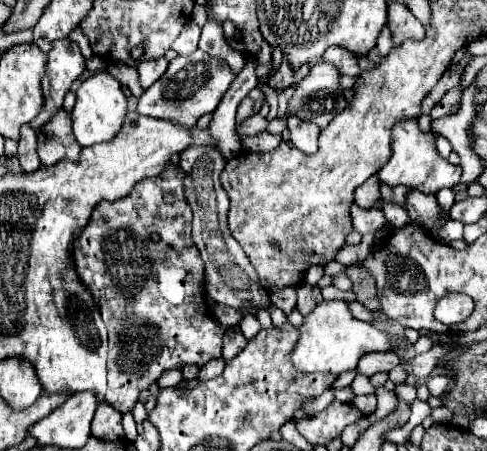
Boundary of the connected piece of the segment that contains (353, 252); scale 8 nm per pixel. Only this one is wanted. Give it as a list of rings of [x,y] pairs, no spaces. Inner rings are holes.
[[[363,235],[359,245],[345,245],[336,253],[334,259],[345,266],[359,264],[359,262],[362,262],[367,257],[367,254],[371,252],[372,244],[372,238],[364,237]]]

